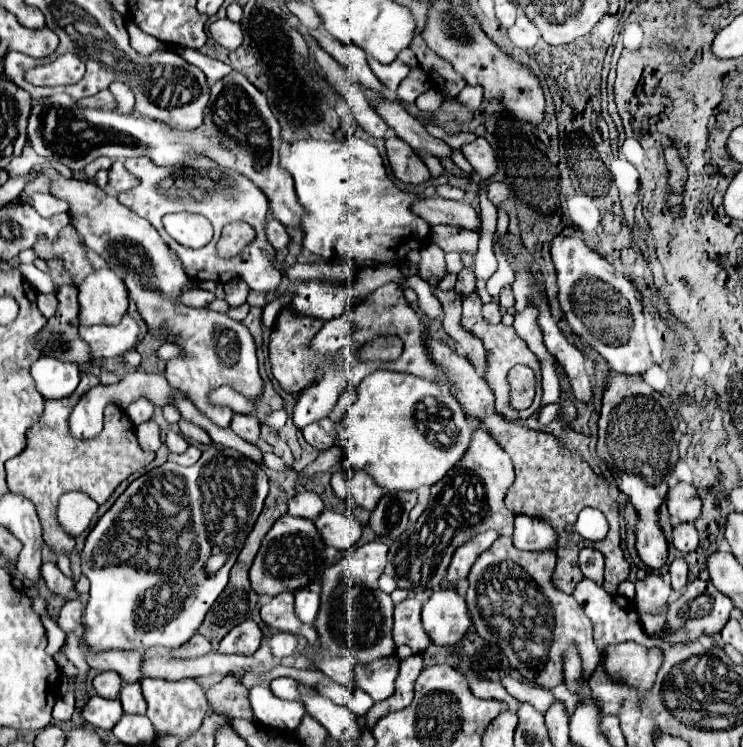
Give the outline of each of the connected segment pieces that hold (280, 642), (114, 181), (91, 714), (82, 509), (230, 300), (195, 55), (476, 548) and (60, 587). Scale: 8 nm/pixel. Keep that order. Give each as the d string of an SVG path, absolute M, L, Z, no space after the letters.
M275 633L269 639L269 645L271 645L273 657L283 659L283 657L289 657L289 655L295 653L295 649L297 649L297 637L291 635L291 633Z
M115 161L113 163L113 167L109 169L109 185L115 189L115 191L127 191L129 187L133 187L133 185L137 185L139 183L139 179L135 177L135 175L129 175L127 171L125 171L125 165L123 165L123 161Z
M93 695L83 709L83 719L93 729L113 729L113 725L121 719L121 715L123 707L119 699L109 701L99 695Z
M71 491L71 493L65 493L59 499L57 517L59 517L59 523L71 535L77 537L89 527L89 523L93 519L93 515L97 513L97 509L99 509L99 505L91 497L83 495L79 491Z
M239 279L225 283L223 289L225 289L226 294L225 300L230 307L237 307L245 303L247 295L249 295L247 283L245 283L245 281L239 281Z
M183 49L183 59L187 59L189 63L193 63L195 67L199 67L207 79L213 79L213 81L219 81L219 77L225 77L227 73L231 73L233 69L229 65L225 65L223 61L217 61L213 57L207 57L199 51L193 51L193 49Z
M485 531L479 533L477 537L473 537L471 541L467 541L467 545L461 545L461 549L455 549L455 557L451 559L451 565L447 569L447 579L449 583L457 583L459 579L465 579L471 565L475 563L475 559L491 547L491 543L497 539L497 531Z
M45 563L45 565L43 565L43 579L45 579L47 587L49 587L53 593L63 595L65 599L75 599L75 597L79 597L79 595L75 593L73 581L71 581L69 577L65 577L55 563Z

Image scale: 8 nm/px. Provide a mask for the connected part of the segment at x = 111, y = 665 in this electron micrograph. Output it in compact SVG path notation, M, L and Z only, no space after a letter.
M111 651L99 655L89 653L87 663L95 671L115 671L129 683L137 683L143 679L143 655L139 651Z

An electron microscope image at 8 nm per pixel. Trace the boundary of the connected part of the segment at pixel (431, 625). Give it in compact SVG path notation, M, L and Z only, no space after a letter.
M439 589L423 603L423 627L437 645L459 643L469 625L465 599L455 589Z

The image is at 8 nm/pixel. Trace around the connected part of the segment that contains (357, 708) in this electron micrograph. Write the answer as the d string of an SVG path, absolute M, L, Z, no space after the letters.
M353 689L353 699L351 699L348 708L351 709L355 715L363 717L363 715L369 711L371 705L373 705L373 701L371 701L371 697L369 697L367 693L363 693L361 689Z

